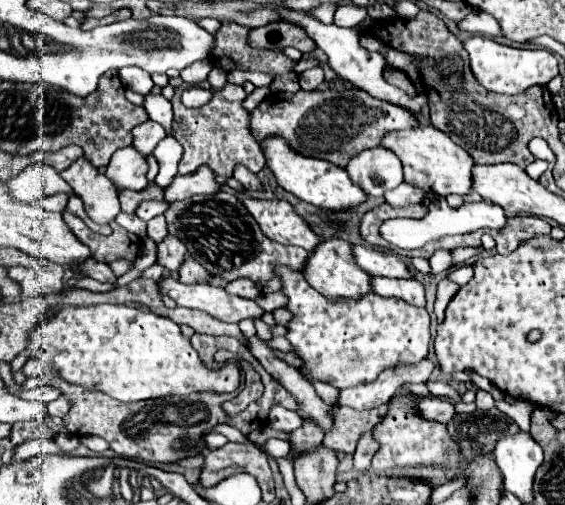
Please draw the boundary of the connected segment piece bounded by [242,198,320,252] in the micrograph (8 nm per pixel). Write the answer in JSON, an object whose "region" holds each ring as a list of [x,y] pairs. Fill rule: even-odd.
{"region":[[[242,198],[242,204],[258,222],[260,230],[280,244],[302,246],[312,252],[320,238],[312,232],[306,220],[294,210],[294,206],[286,200],[254,200]]]}

